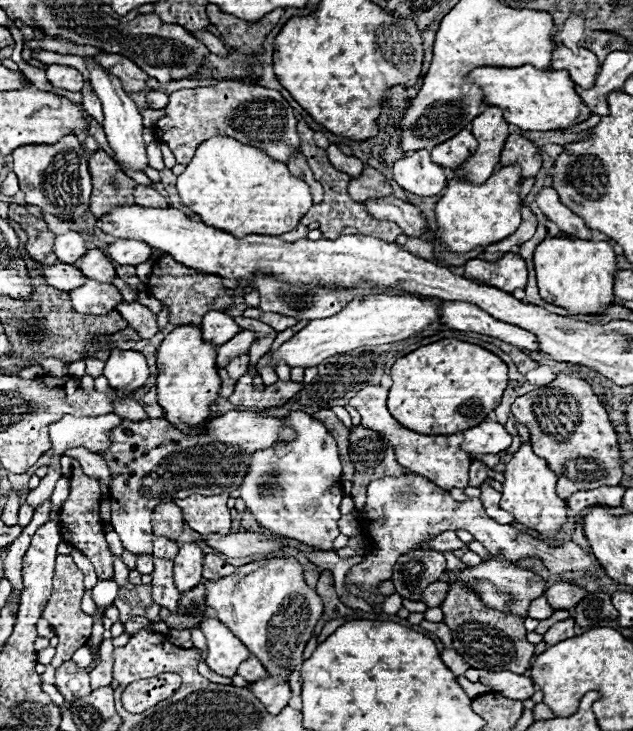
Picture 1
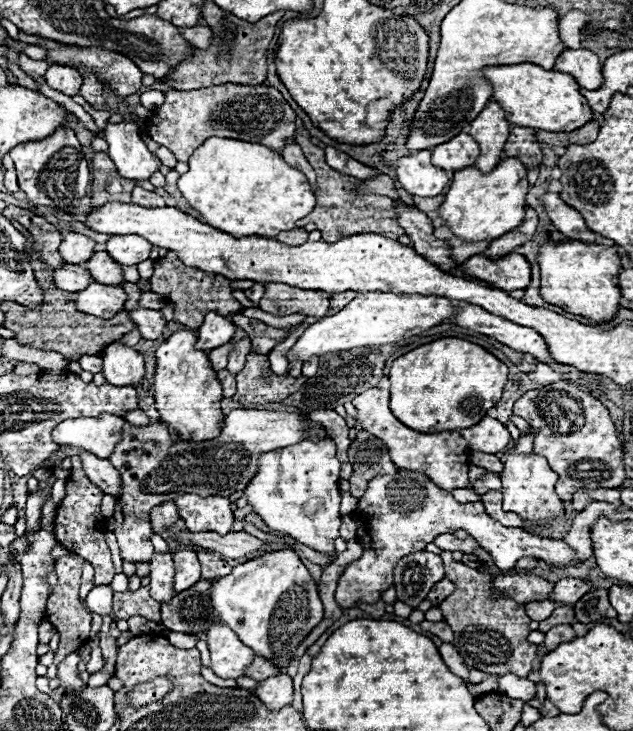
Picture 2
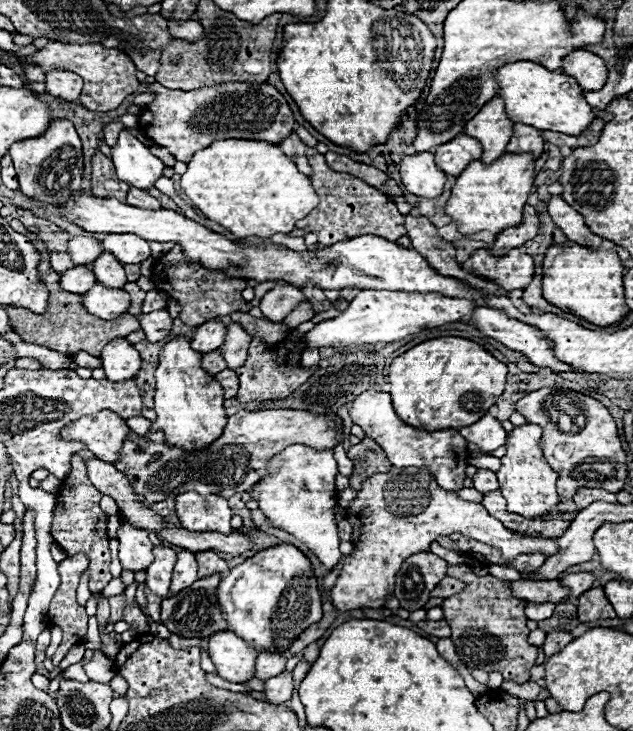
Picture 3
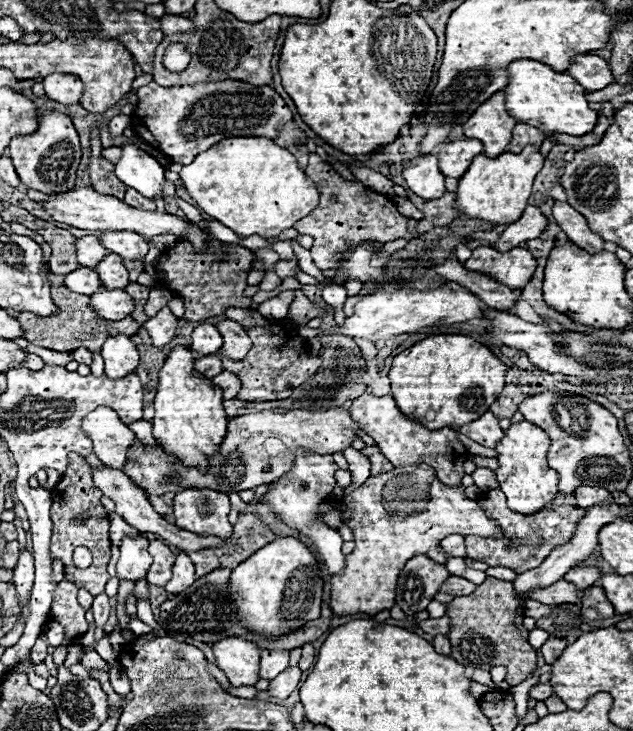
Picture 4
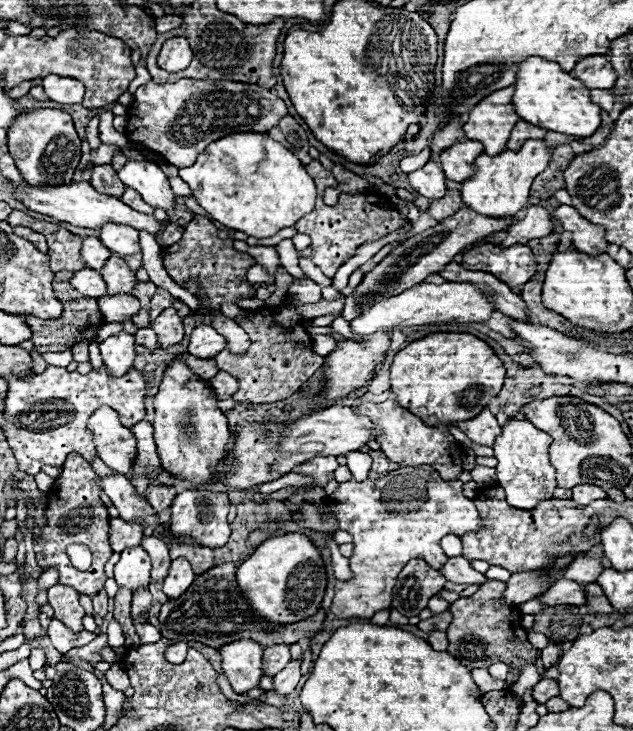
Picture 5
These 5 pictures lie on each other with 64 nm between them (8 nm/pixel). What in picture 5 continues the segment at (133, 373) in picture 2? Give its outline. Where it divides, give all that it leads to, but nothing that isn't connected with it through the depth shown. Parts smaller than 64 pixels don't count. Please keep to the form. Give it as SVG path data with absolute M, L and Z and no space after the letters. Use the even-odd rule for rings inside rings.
M120 332L116 336L106 338L100 344L100 352L102 352L108 374L114 378L118 378L118 376L126 374L126 370L134 368L136 352L134 352L134 336L132 334Z

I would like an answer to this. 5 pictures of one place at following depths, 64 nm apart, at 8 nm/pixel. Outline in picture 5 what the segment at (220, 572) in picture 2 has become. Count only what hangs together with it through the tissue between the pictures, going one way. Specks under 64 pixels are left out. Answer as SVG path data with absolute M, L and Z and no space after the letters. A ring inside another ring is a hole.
M174 544L174 546L170 548L170 556L172 556L172 560L178 558L178 556L188 558L188 562L192 564L192 568L194 568L196 574L204 574L206 570L214 568L214 554L212 554L212 548Z

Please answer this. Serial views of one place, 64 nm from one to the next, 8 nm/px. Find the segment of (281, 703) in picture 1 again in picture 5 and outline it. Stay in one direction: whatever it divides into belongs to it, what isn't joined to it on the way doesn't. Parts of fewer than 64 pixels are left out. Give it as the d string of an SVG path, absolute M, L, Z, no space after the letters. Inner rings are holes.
M292 660L282 672L278 672L274 676L274 692L276 694L286 696L286 694L290 694L298 686L298 680L300 680L300 662L302 660Z

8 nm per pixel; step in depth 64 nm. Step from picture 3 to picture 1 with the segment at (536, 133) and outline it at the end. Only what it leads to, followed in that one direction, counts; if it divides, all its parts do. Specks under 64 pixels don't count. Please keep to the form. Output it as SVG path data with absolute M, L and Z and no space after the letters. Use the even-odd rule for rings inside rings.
M512 132L506 140L506 146L502 150L500 162L498 166L520 166L522 178L534 178L540 170L542 158L540 158L540 150L536 144L532 144L530 140L526 140L524 136L520 136L520 132Z

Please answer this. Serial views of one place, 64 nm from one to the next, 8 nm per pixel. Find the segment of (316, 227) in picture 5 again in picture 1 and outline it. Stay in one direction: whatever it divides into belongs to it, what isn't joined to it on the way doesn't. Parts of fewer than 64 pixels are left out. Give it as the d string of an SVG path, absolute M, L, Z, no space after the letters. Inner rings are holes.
M300 120L300 122L298 122L298 132L300 132L300 150L302 150L302 154L306 156L306 160L308 160L310 168L312 168L316 180L318 180L318 182L322 184L322 188L324 188L324 200L322 200L322 204L312 206L310 212L300 220L300 224L320 222L320 230L322 230L324 238L338 238L338 236L342 235L363 234L376 238L384 238L386 242L394 242L396 236L402 234L400 226L394 224L394 222L378 222L378 220L374 220L374 218L366 212L366 208L364 208L362 202L354 202L354 200L348 196L348 192L346 192L346 186L348 186L348 182L350 182L350 176L344 174L344 172L340 172L340 170L336 170L336 168L330 164L326 150L324 150L324 148L318 148L318 146L314 144L314 140L312 140L314 130L312 130L304 120Z

